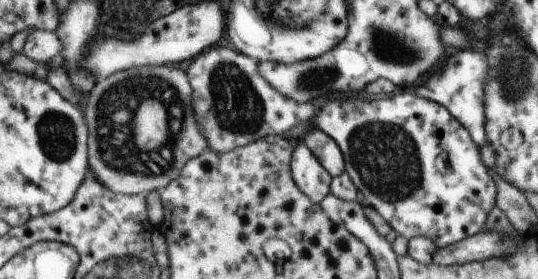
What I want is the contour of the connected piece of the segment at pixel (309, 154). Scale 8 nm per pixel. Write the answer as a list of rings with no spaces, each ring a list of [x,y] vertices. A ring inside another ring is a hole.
[[[296,143],[291,160],[292,178],[303,194],[320,204],[332,193],[333,176],[321,166],[309,146]]]

